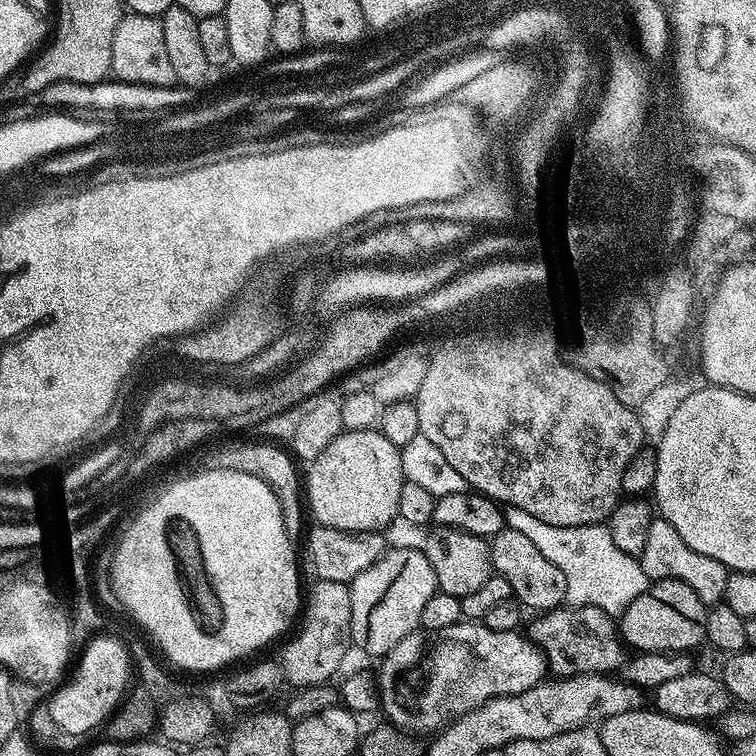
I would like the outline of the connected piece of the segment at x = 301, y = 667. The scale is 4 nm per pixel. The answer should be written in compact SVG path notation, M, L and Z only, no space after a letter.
M317 579L315 583L306 592L306 603L302 608L304 625L301 626L300 633L285 646L284 658L282 657L285 681L289 685L293 684L296 690L307 690L329 683L333 679L331 676L343 666L348 648L353 647L351 587L342 582L322 579Z

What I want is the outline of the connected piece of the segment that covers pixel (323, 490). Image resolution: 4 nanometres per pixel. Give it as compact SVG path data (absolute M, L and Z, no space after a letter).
M379 430L341 432L307 468L306 504L317 525L347 532L380 532L397 519L398 494L405 481L402 458L400 449Z

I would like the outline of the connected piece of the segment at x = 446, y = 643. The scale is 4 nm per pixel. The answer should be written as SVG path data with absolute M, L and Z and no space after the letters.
M461 622L437 632L411 632L379 664L380 708L388 715L387 723L417 738L431 738L470 710L499 696L522 694L546 676L544 653L527 635L490 630L483 622Z

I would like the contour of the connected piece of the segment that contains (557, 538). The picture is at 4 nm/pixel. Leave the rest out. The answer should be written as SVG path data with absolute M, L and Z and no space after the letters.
M505 507L502 513L507 527L522 530L522 534L526 534L526 538L530 538L530 542L534 542L534 546L538 546L538 550L542 550L542 554L566 574L567 599L578 598L580 602L586 602L586 606L594 606L616 618L648 588L650 581L639 559L618 550L618 546L614 546L612 531L604 524L550 526L538 522L538 518L526 514L526 510Z

